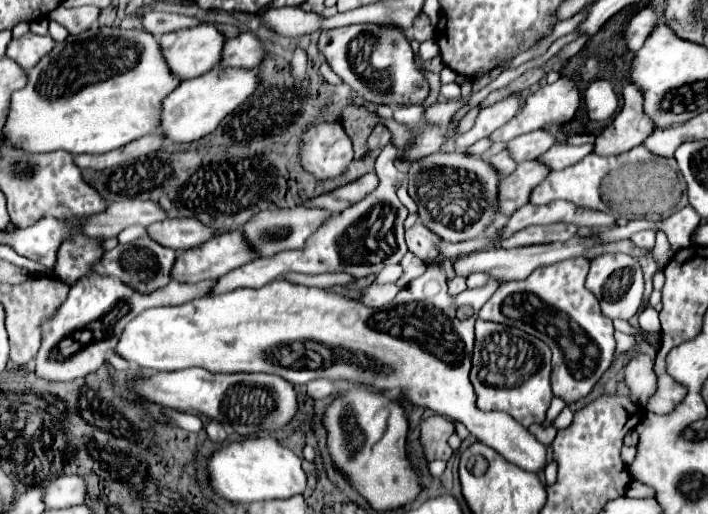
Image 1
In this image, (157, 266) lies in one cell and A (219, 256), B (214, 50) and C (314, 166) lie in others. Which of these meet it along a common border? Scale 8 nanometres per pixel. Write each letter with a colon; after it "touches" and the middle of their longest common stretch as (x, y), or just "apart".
A: touches (173, 265)
B: apart
C: apart

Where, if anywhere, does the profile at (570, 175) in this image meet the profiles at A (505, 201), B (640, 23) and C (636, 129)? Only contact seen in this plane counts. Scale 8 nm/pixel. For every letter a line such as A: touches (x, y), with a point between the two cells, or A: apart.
A: touches (538, 185)
B: apart
C: touches (617, 154)

